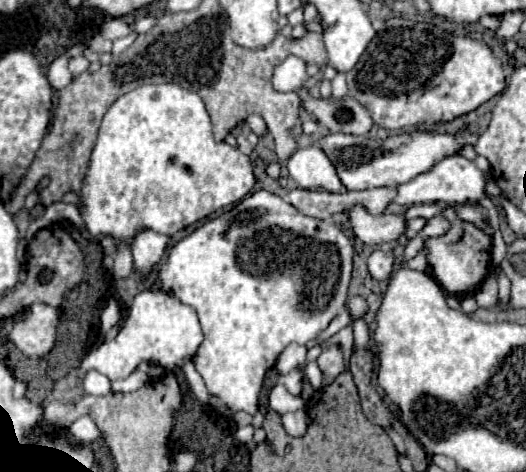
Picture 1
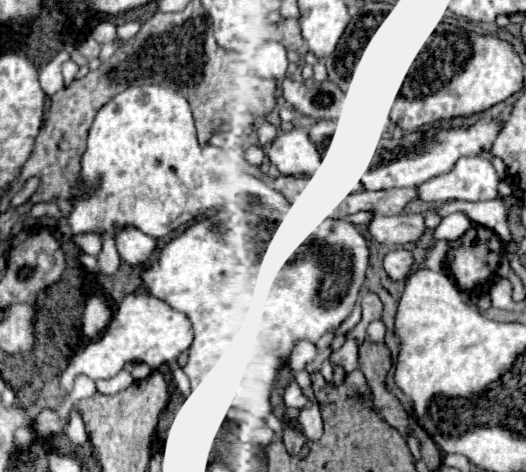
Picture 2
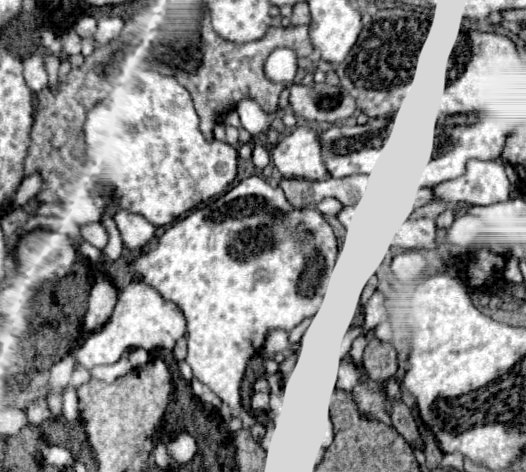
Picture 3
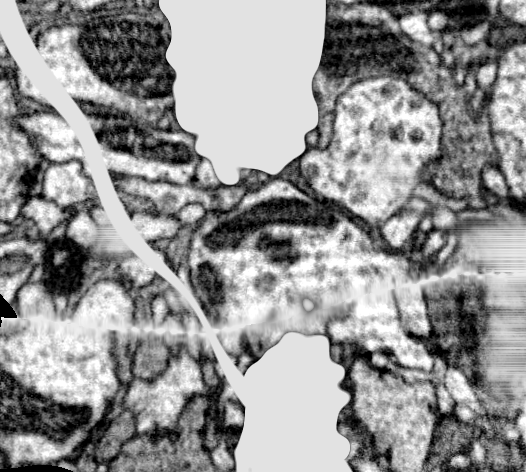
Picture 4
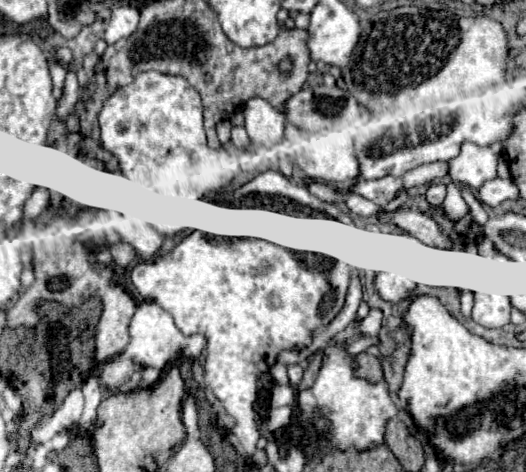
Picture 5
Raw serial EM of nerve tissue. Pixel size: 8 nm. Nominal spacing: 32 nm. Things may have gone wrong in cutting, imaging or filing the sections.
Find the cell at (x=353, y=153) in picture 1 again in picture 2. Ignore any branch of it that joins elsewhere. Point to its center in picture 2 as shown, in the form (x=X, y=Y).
(x=417, y=157)

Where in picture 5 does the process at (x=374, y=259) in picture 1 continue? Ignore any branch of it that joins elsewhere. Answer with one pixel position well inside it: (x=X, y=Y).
(x=396, y=284)

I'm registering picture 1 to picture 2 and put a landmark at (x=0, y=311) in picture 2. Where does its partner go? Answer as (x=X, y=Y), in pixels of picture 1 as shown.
(x=20, y=313)

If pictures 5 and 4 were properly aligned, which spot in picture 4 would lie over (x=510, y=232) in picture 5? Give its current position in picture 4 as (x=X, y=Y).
(x=24, y=255)

